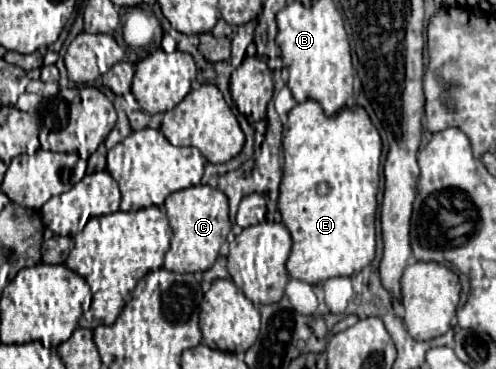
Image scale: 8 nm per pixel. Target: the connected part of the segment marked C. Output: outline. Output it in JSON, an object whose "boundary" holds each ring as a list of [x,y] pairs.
{"boundary":[[[208,184],[190,186],[186,190],[178,190],[170,194],[164,202],[164,212],[172,226],[172,242],[170,250],[164,258],[164,268],[170,272],[198,272],[208,270],[220,252],[226,236],[230,234],[230,218],[228,218],[228,198],[218,188]]]}

